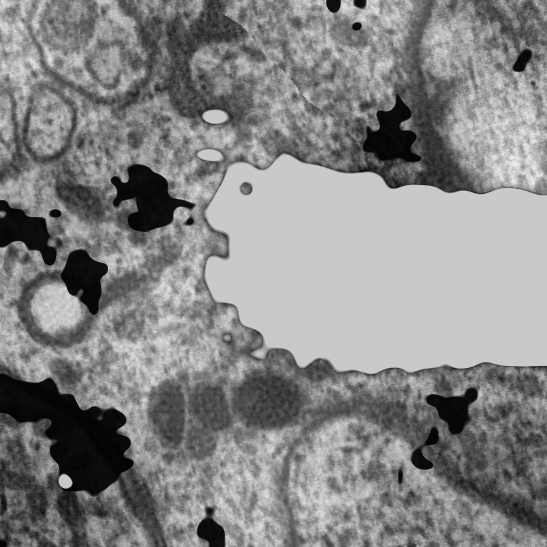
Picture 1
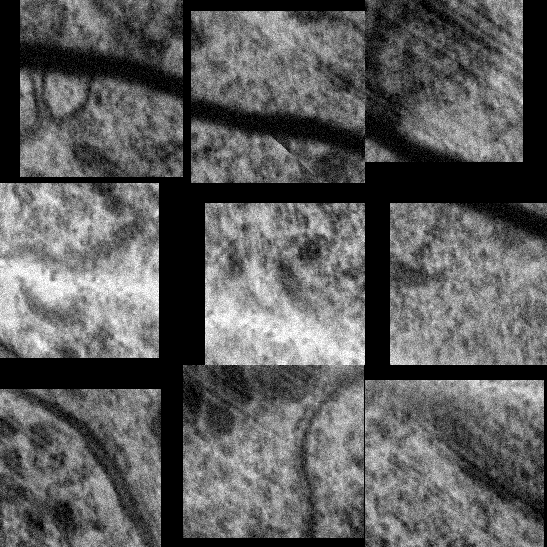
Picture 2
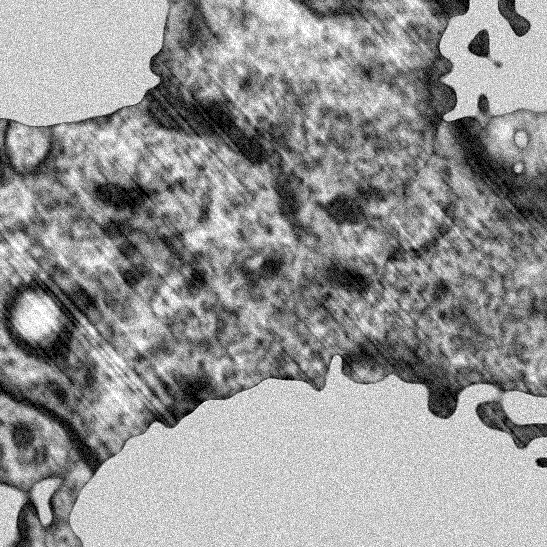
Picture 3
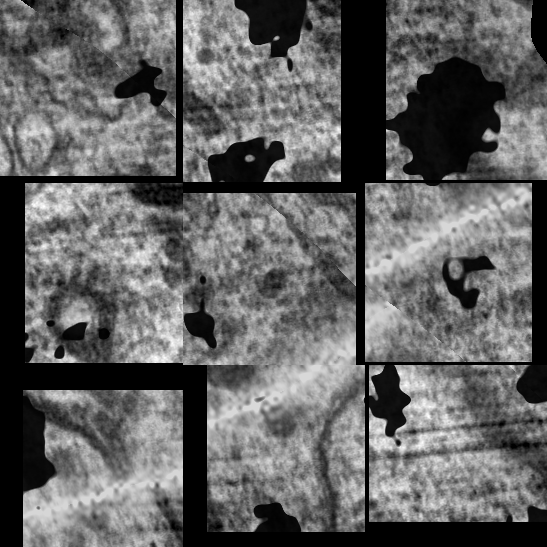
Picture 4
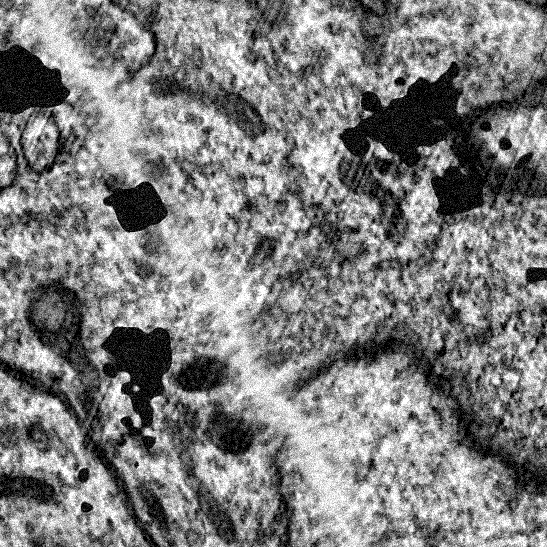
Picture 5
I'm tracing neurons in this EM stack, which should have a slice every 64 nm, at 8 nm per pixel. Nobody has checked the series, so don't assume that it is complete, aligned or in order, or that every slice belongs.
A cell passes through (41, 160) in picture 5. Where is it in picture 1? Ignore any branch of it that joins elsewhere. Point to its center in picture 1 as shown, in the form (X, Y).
(50, 122)

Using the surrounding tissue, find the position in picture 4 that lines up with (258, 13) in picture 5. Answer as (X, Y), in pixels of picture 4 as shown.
(212, 12)

